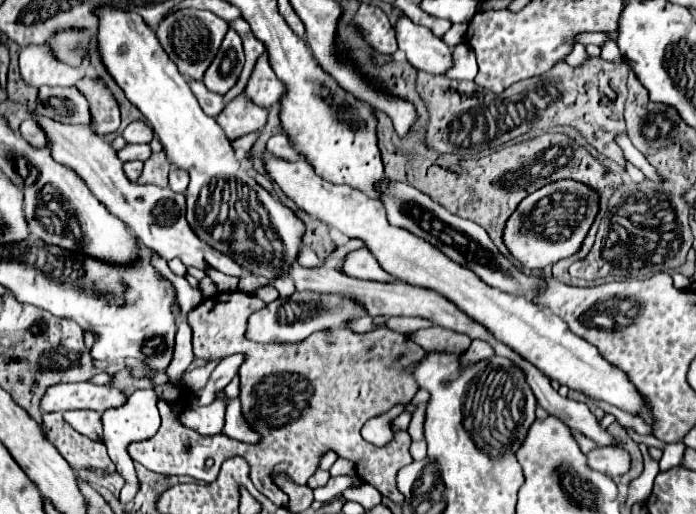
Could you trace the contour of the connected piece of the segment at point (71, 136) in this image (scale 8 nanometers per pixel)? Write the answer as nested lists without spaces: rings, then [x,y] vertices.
[[[37,119],[37,121],[41,123],[41,127],[45,127],[45,131],[49,131],[49,141],[51,141],[49,149],[53,151],[53,159],[77,171],[77,175],[81,175],[81,179],[87,183],[91,193],[101,203],[105,203],[115,217],[125,221],[145,247],[155,249],[167,261],[173,257],[179,257],[187,267],[205,269],[207,265],[211,265],[217,271],[233,277],[243,277],[249,273],[229,255],[203,243],[193,233],[193,229],[185,219],[183,193],[175,193],[171,189],[161,189],[155,185],[131,183],[123,173],[123,163],[115,157],[115,149],[109,143],[105,143],[103,137],[93,135],[93,129],[89,125],[61,125],[49,119]]]

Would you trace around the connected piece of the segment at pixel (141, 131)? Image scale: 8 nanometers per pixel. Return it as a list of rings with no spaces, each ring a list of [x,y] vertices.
[[[135,121],[135,123],[131,123],[131,125],[123,131],[123,139],[125,139],[127,143],[151,143],[153,133],[151,133],[151,129],[149,129],[145,123]]]

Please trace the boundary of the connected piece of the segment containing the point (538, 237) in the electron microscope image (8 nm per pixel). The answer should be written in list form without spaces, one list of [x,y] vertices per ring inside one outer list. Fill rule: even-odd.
[[[571,179],[549,183],[549,187],[541,187],[533,195],[525,197],[517,205],[513,215],[507,219],[505,231],[503,231],[505,247],[509,249],[513,259],[521,263],[523,269],[543,269],[547,265],[553,265],[553,263],[557,263],[557,261],[561,261],[565,257],[571,257],[573,253],[579,251],[579,247],[581,247],[581,243],[583,243],[595,215],[597,215],[597,209],[599,209],[597,193],[589,191],[589,187],[585,187],[583,183],[573,183]]]

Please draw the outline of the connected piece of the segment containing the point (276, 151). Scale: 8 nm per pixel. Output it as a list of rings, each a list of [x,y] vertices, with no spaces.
[[[277,133],[273,135],[269,141],[267,141],[267,151],[273,151],[273,155],[281,155],[283,159],[289,159],[289,161],[297,161],[297,159],[303,159],[303,155],[293,147],[291,139],[287,133]]]

